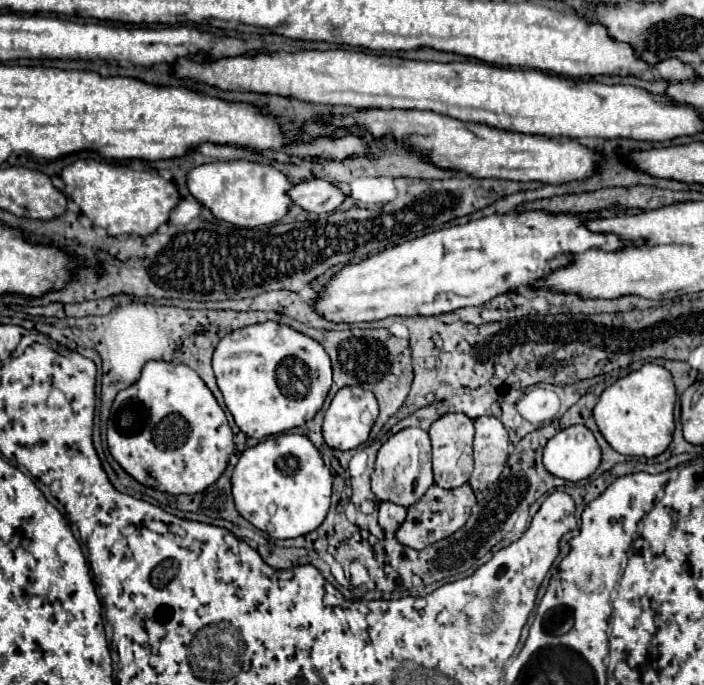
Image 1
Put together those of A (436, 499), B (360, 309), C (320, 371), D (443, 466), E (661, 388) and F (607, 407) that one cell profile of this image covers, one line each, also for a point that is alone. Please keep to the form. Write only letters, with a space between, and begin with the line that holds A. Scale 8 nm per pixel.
A
B
C
D
E F

